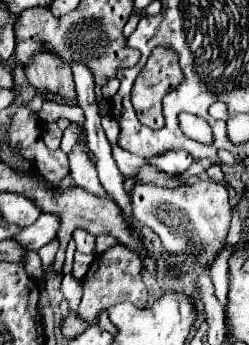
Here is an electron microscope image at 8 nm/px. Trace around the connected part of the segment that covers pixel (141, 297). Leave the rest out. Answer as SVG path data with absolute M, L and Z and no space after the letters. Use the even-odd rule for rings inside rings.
M114 245L108 251L104 251L102 255L96 255L82 281L84 317L88 317L92 313L92 319L94 319L98 311L108 309L120 301L130 301L136 307L144 309L148 303L148 291L146 291L146 285L142 283L140 271L142 271L142 259L134 251L128 251L124 245ZM98 299L100 299L100 305L98 305Z

